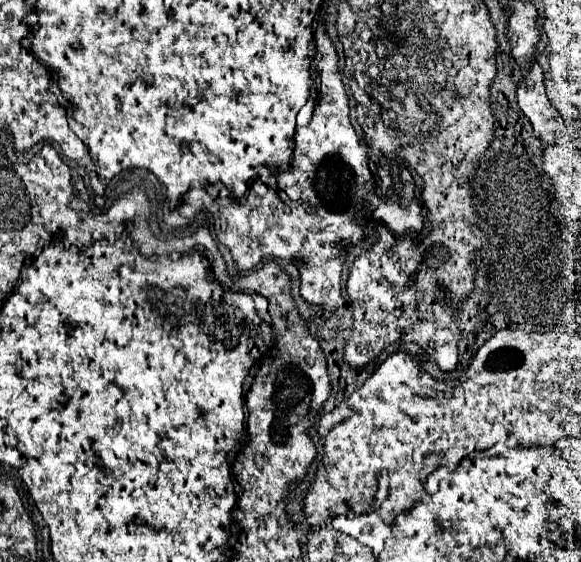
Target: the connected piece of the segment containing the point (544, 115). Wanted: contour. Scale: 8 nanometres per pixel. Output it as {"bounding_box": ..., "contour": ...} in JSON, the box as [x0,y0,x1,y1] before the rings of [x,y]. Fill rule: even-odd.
{"bounding_box":[518,61,562,145],"contour":[[[534,61],[528,75],[518,87],[518,105],[524,111],[524,115],[530,119],[534,131],[540,135],[542,143],[546,145],[558,145],[560,143],[560,127],[562,127],[562,115],[558,109],[550,103],[546,97],[544,87],[544,75],[542,67]],[[528,85],[532,85],[528,93]]]}

